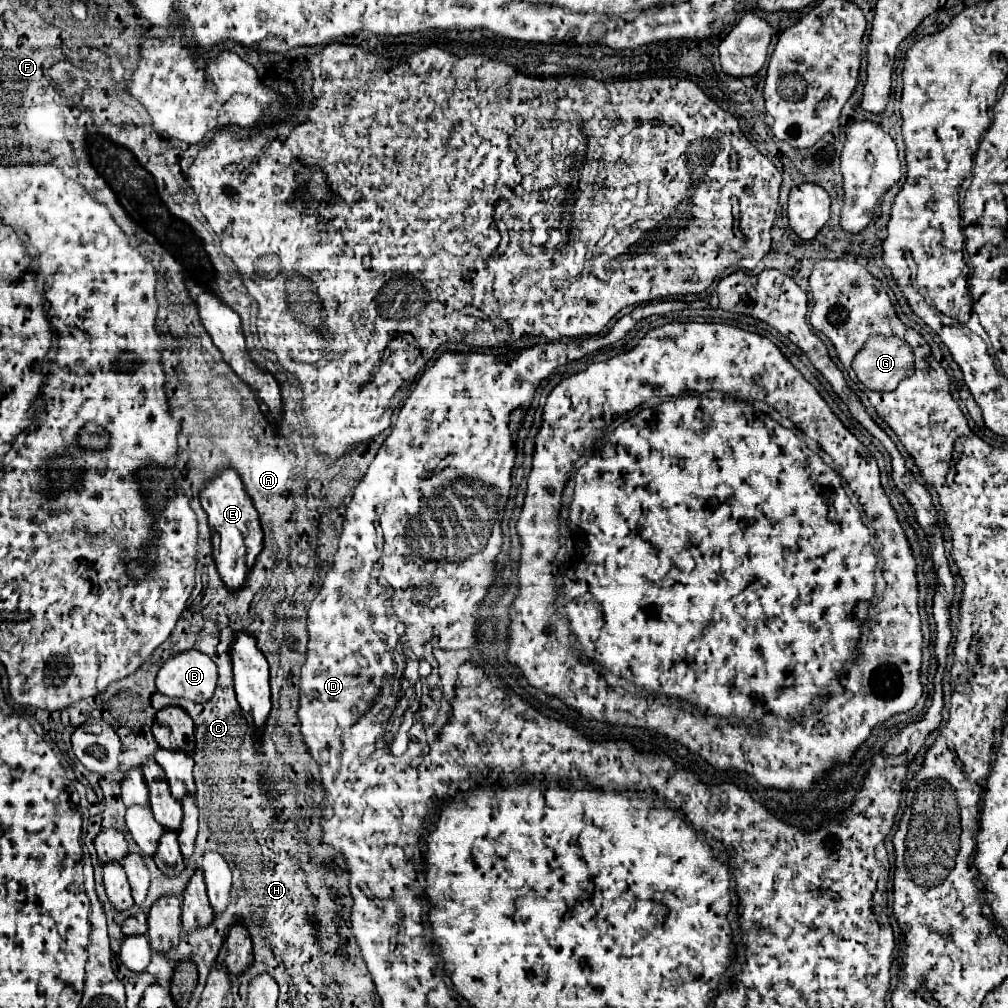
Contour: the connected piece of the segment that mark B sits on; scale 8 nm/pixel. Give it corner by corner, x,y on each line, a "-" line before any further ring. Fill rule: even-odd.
199,650
171,656
157,672
157,688
171,698
207,702
217,686
217,666

